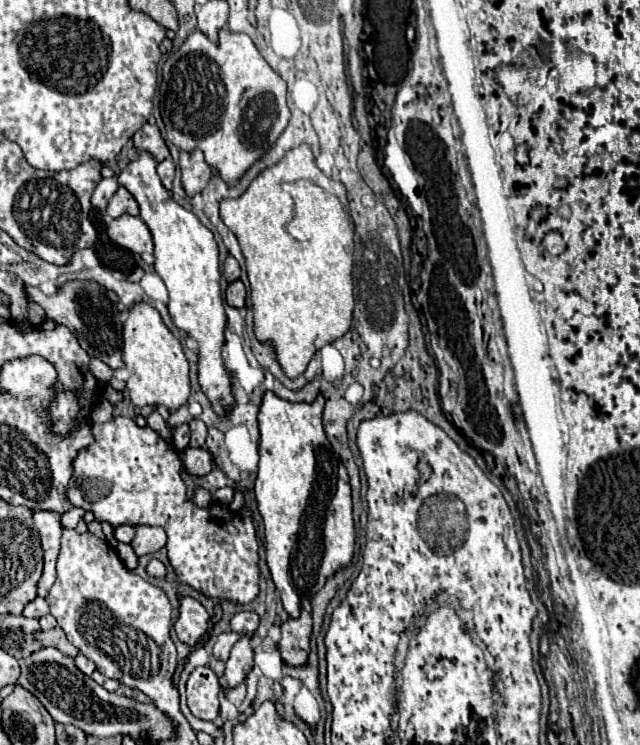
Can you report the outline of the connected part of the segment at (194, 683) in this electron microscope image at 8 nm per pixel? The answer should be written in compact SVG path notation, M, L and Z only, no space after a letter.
M199 666L187 680L187 706L193 716L215 720L219 716L219 678L207 666Z

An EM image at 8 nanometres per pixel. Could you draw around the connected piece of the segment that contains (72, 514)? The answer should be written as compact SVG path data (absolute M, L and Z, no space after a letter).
M71 508L71 510L67 510L65 514L61 514L61 524L63 524L63 528L75 528L77 522L83 518L83 514L85 514L83 508Z

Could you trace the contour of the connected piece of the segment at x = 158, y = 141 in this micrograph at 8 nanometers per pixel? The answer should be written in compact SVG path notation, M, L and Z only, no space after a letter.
M153 124L141 126L141 128L133 134L131 142L133 142L133 148L135 148L137 152L149 152L157 162L161 162L161 160L165 160L165 158L169 156L169 148L167 148L165 140L161 138L159 128L153 126Z

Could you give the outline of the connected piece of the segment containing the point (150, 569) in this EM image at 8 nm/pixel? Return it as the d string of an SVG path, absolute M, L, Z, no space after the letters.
M151 558L149 564L147 564L147 568L145 568L145 572L147 572L149 576L153 576L153 578L163 578L163 576L167 574L167 568L165 568L165 564L163 564L161 560Z

